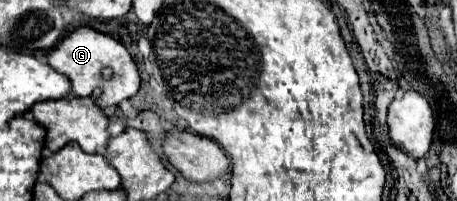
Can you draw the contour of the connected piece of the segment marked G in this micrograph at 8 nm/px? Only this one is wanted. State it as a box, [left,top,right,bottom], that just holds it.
[49,26,141,108]

